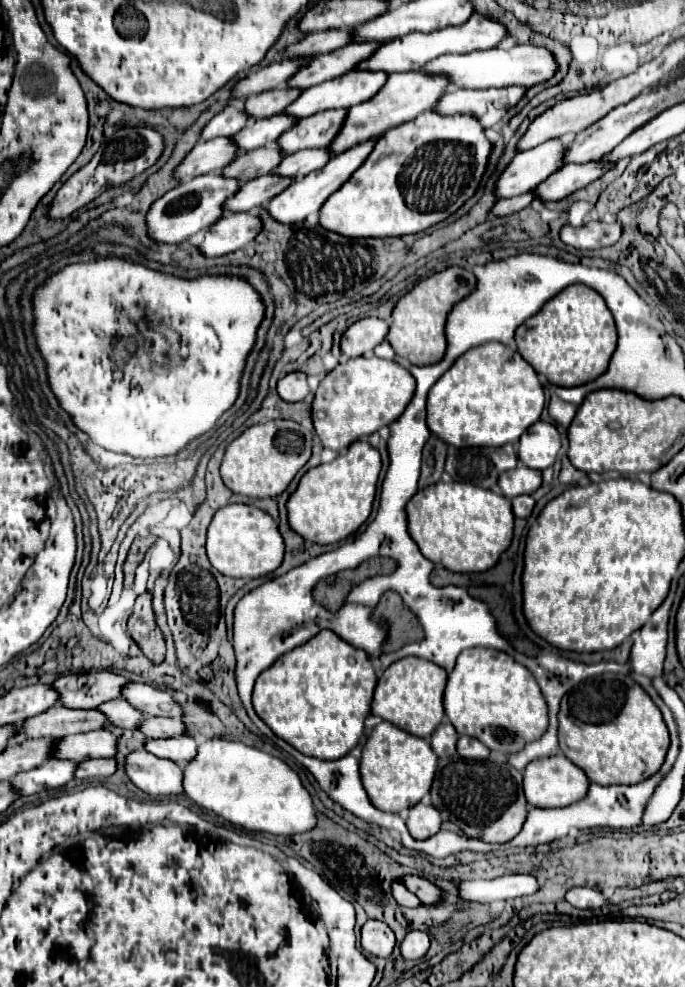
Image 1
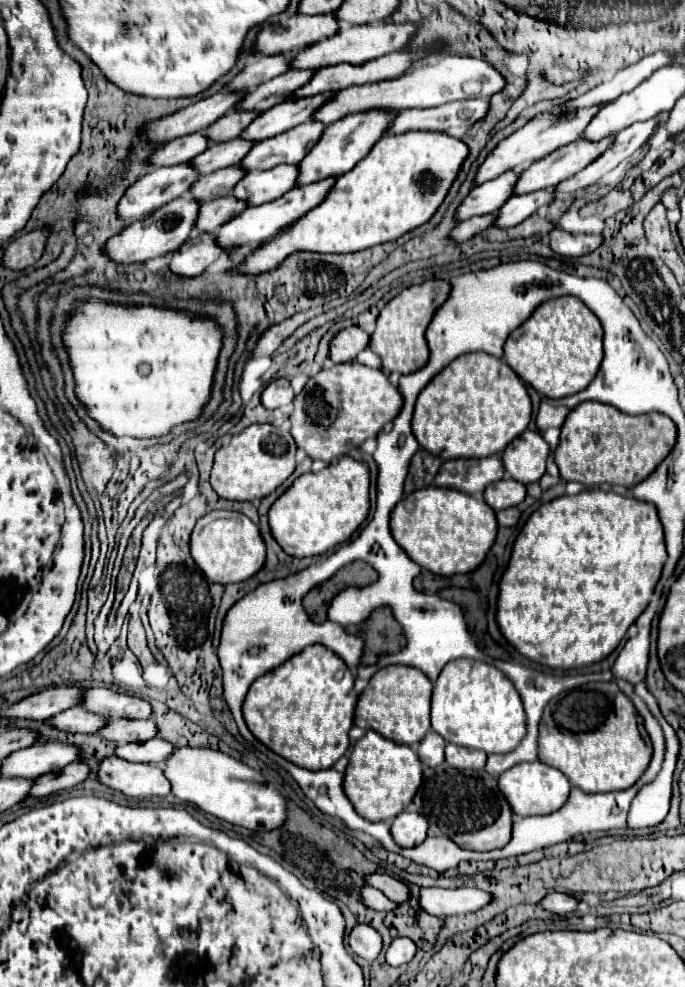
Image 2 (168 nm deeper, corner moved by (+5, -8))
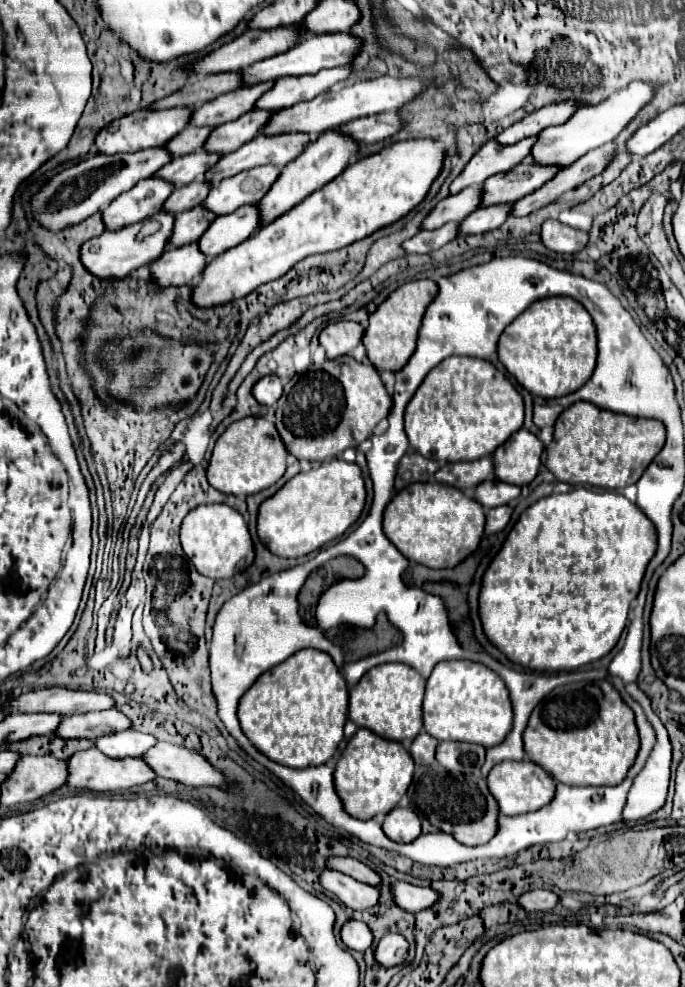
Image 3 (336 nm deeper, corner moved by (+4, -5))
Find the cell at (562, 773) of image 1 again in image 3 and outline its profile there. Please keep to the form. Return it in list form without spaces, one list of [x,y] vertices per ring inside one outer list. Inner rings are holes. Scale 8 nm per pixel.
[[[504,760],[504,762],[496,764],[490,770],[490,774],[488,774],[488,790],[494,796],[500,814],[518,816],[518,814],[534,812],[534,810],[546,806],[554,798],[556,782],[552,780],[552,776],[548,772],[544,772],[540,766],[536,766],[530,760],[520,760],[520,762]]]

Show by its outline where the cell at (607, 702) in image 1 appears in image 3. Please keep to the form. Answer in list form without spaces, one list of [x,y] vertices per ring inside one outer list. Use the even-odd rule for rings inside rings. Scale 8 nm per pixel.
[[[608,680],[598,682],[578,682],[566,684],[552,690],[534,710],[528,720],[528,726],[522,734],[526,756],[542,766],[556,782],[570,786],[612,786],[620,784],[630,770],[640,740],[636,734],[636,724],[632,710],[622,702],[618,690]]]

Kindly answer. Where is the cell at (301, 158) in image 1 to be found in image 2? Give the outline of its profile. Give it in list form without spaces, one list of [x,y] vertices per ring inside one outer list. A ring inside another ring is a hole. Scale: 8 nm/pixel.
[[[279,165],[267,171],[249,171],[249,175],[239,181],[239,187],[235,187],[233,195],[239,199],[247,199],[249,205],[261,205],[279,199],[289,189],[293,189],[297,177],[297,165]]]

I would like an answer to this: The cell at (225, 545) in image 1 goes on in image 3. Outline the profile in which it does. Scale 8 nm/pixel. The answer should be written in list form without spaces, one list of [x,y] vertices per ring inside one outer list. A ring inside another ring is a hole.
[[[202,504],[188,512],[180,526],[180,546],[194,568],[212,580],[232,578],[254,560],[254,544],[242,514],[228,504]]]

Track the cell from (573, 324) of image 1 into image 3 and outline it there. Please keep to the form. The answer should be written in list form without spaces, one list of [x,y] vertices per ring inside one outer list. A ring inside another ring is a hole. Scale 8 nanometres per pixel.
[[[568,296],[540,298],[528,306],[498,340],[498,358],[520,386],[542,398],[578,390],[594,372],[596,328],[586,308]]]

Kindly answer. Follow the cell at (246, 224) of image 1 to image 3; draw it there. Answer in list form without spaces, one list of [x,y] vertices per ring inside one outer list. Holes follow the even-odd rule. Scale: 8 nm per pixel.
[[[198,244],[180,248],[168,248],[150,264],[150,276],[156,286],[190,286],[204,272],[206,256],[198,250]]]

